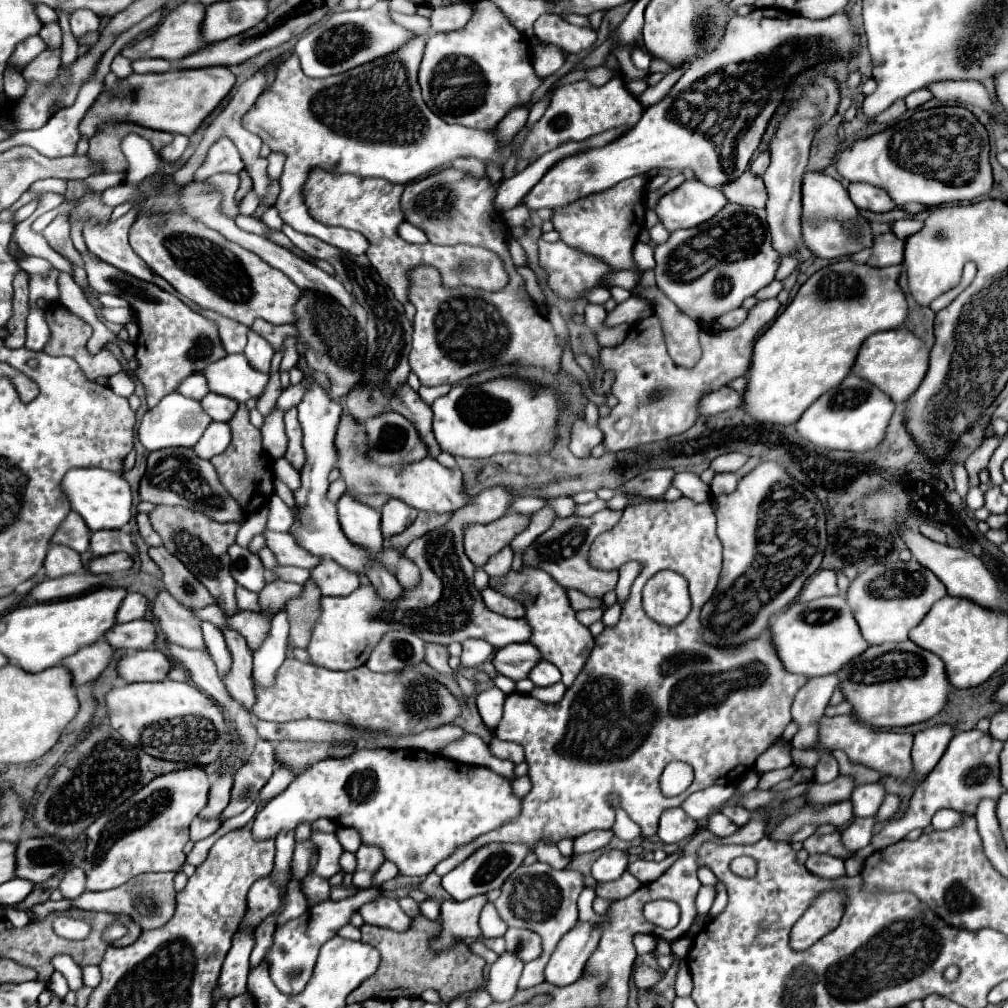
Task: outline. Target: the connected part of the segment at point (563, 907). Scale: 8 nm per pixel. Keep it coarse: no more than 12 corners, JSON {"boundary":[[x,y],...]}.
{"boundary":[[520,865],[494,907],[508,927],[542,937],[520,989],[544,981],[562,935],[578,923],[578,871]]}

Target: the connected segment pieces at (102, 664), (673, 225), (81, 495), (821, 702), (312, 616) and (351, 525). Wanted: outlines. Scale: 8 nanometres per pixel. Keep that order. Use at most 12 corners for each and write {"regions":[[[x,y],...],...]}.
{"regions":[[[108,641],[82,647],[62,661],[74,685],[100,677],[114,657]],[[690,179],[656,207],[672,233],[712,219],[728,201]],[[72,469],[62,487],[90,531],[132,517],[128,481],[106,469]],[[836,675],[812,677],[792,703],[792,719],[800,725],[790,741],[794,749],[818,739]],[[308,581],[286,604],[288,643],[308,647],[320,617],[320,589]],[[344,493],[336,501],[352,543],[382,549],[380,511]]]}

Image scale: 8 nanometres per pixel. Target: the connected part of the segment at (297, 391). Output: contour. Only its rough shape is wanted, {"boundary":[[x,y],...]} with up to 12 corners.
{"boundary":[[308,383],[284,389],[276,409],[286,413],[296,407],[306,393]]}

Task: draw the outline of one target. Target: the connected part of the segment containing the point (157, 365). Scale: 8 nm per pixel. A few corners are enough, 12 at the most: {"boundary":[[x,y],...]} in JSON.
{"boundary":[[82,261],[94,293],[126,297],[148,407],[226,357],[218,325],[158,285]]}

